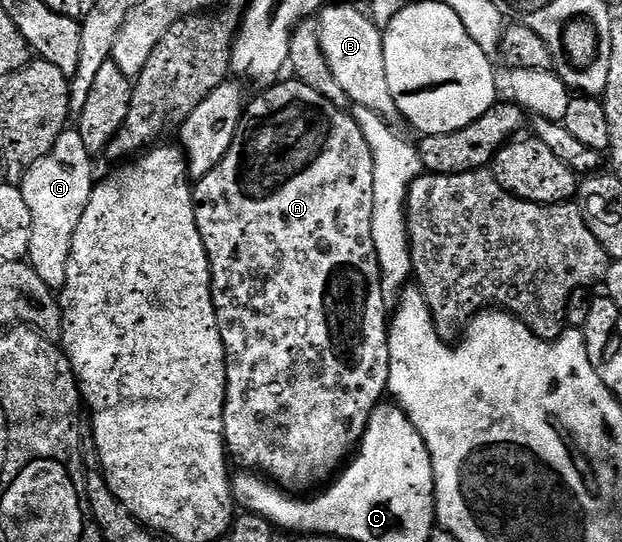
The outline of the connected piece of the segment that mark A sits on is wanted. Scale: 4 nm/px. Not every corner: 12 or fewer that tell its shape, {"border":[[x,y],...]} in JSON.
{"border":[[301,80],[196,181],[225,446],[324,485],[389,386],[372,150]]}

